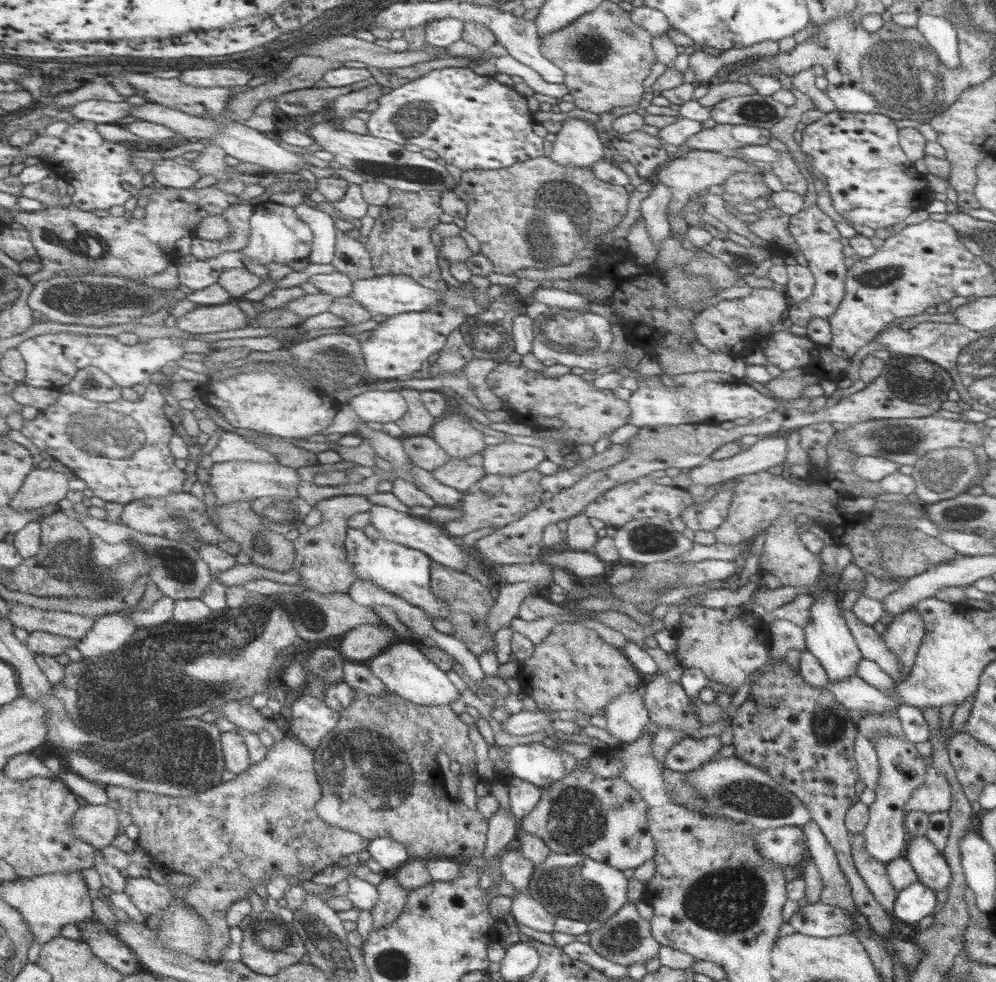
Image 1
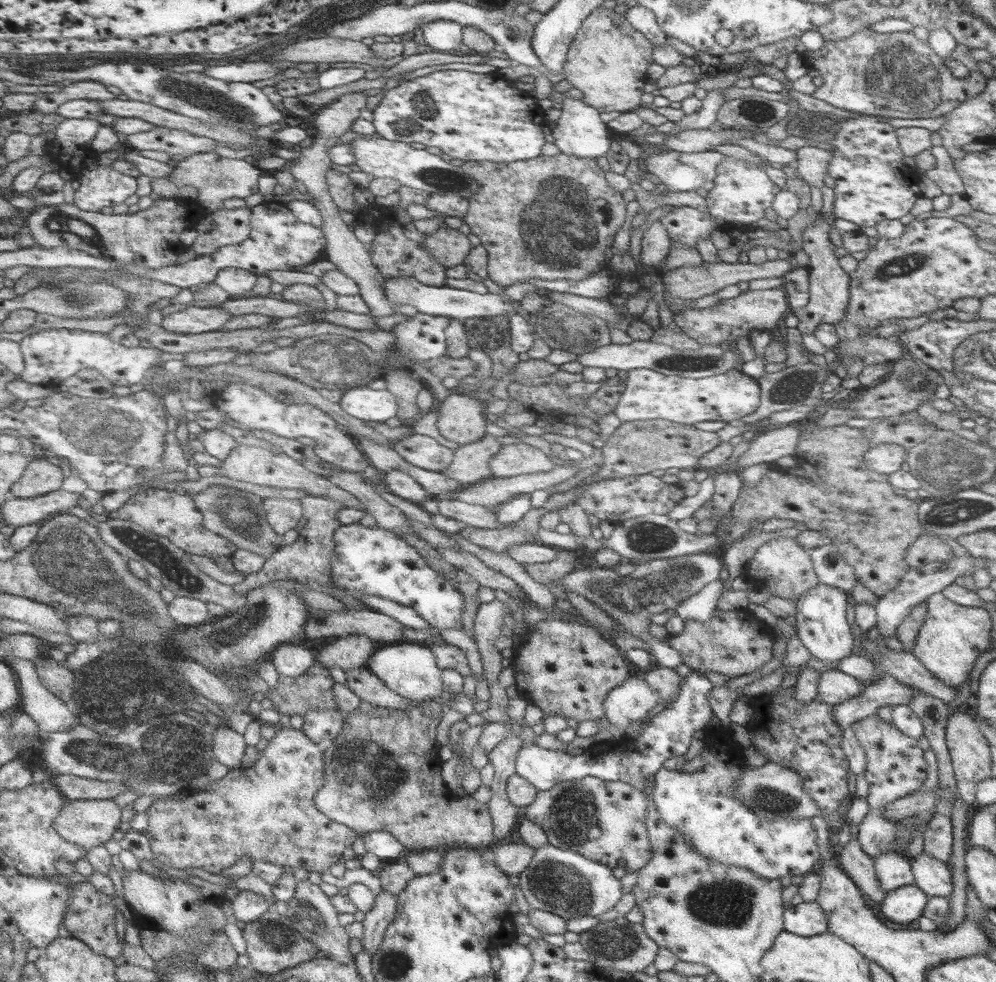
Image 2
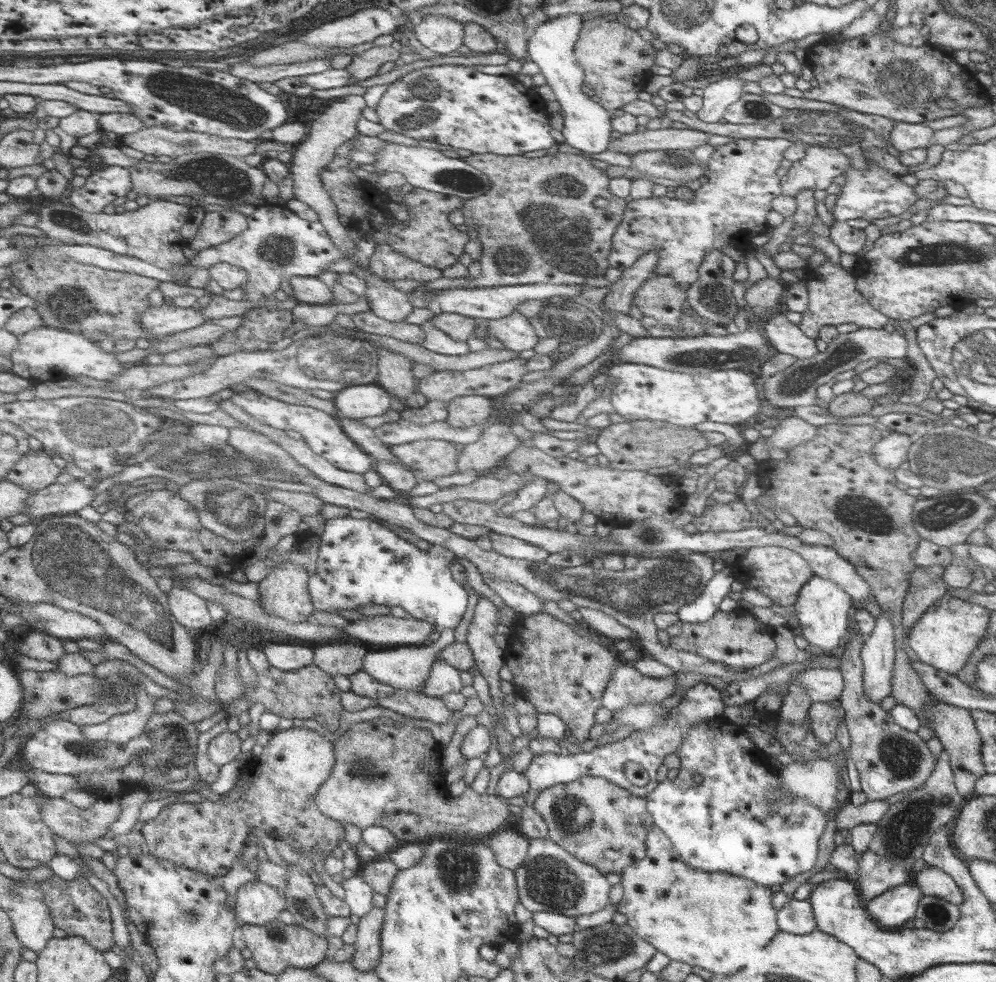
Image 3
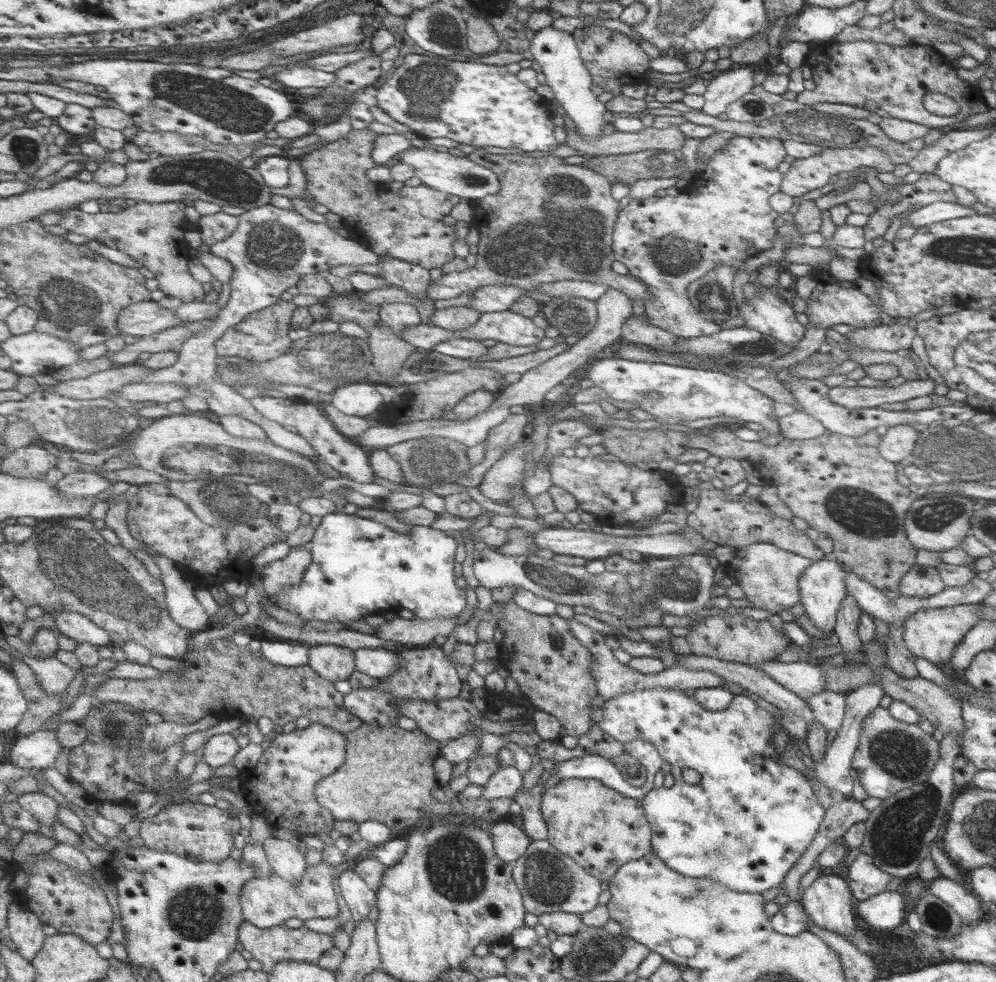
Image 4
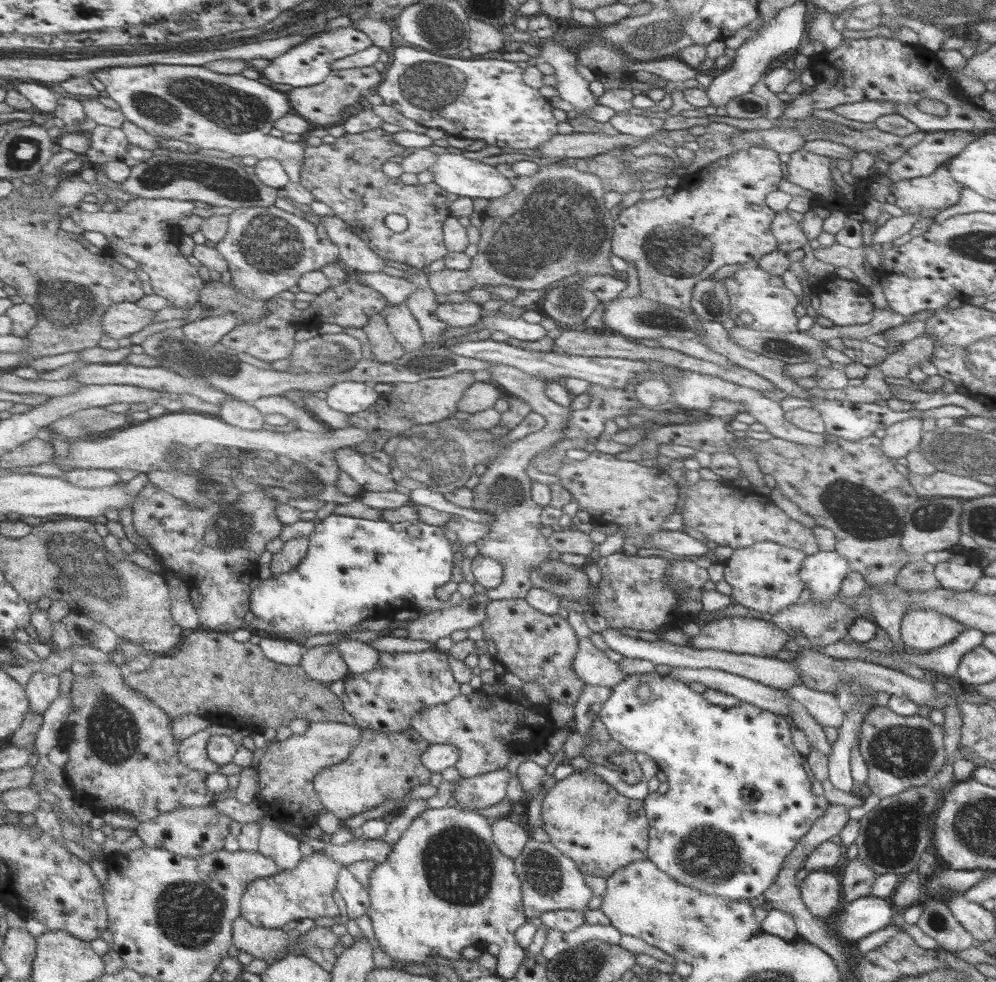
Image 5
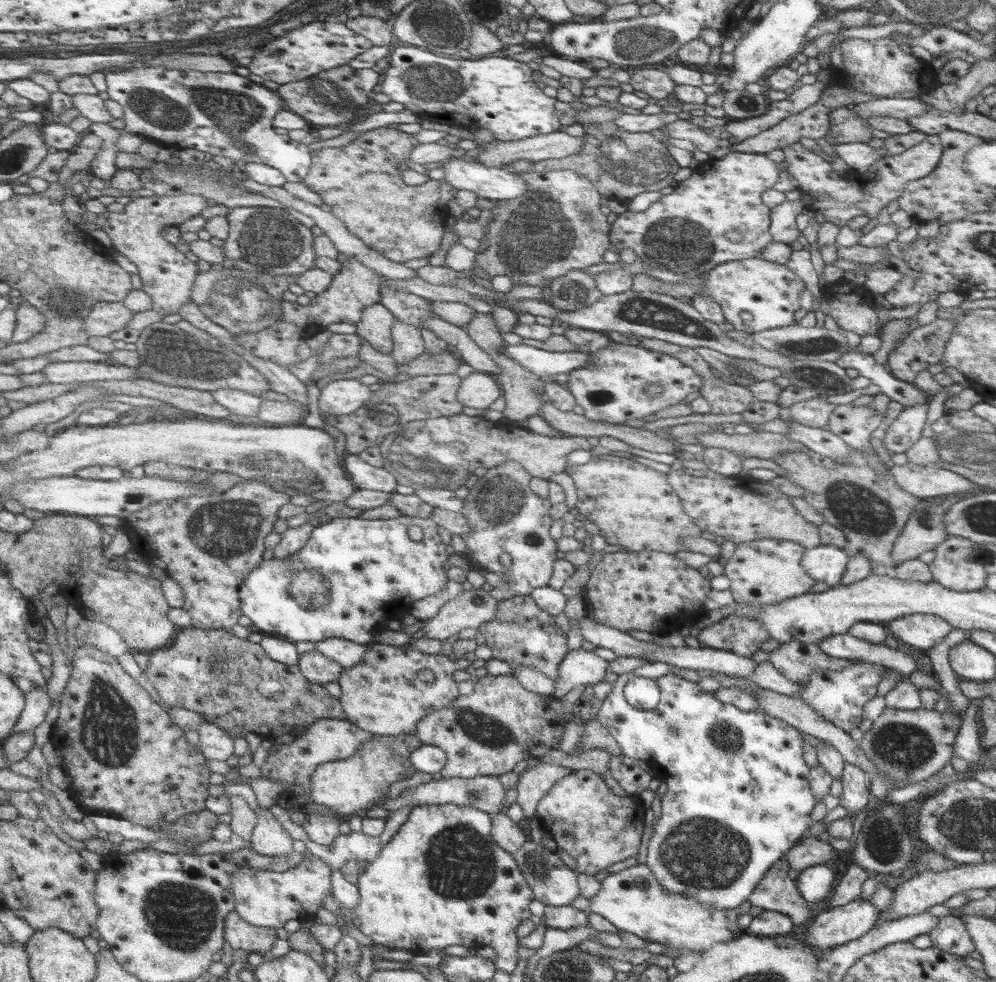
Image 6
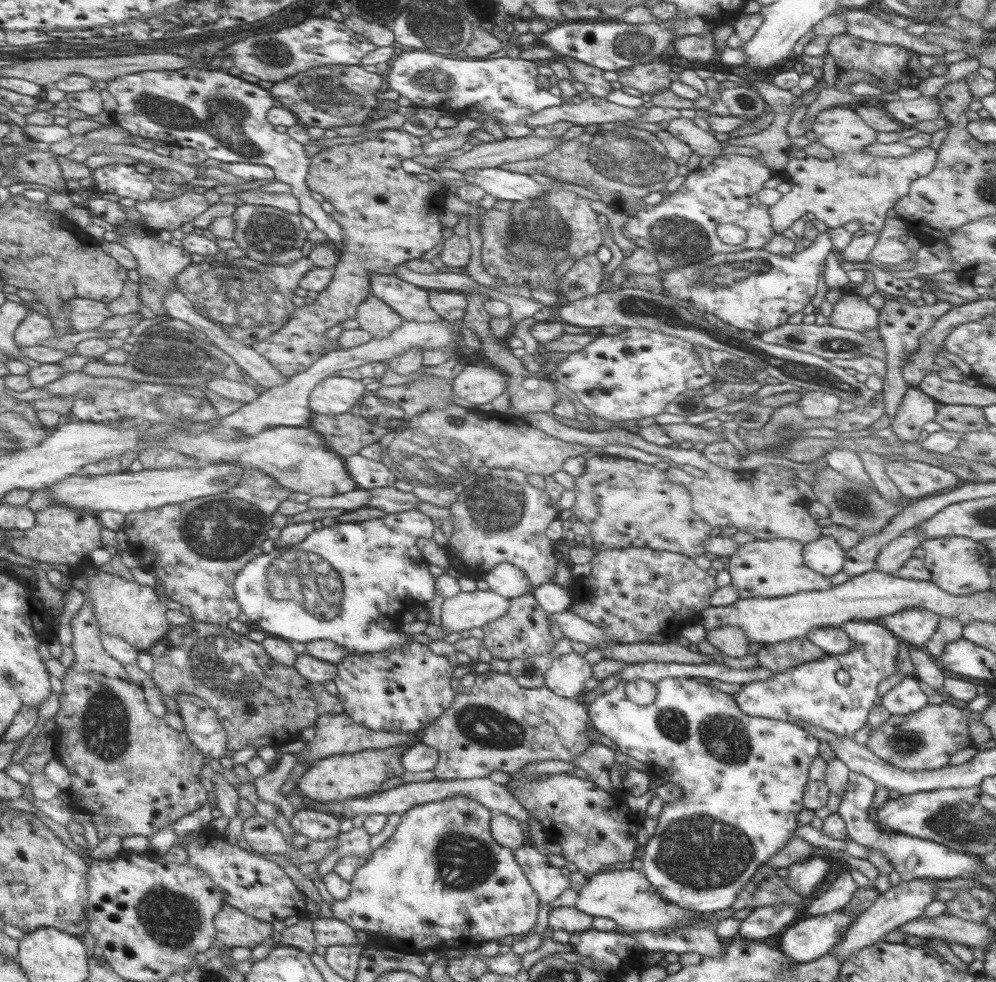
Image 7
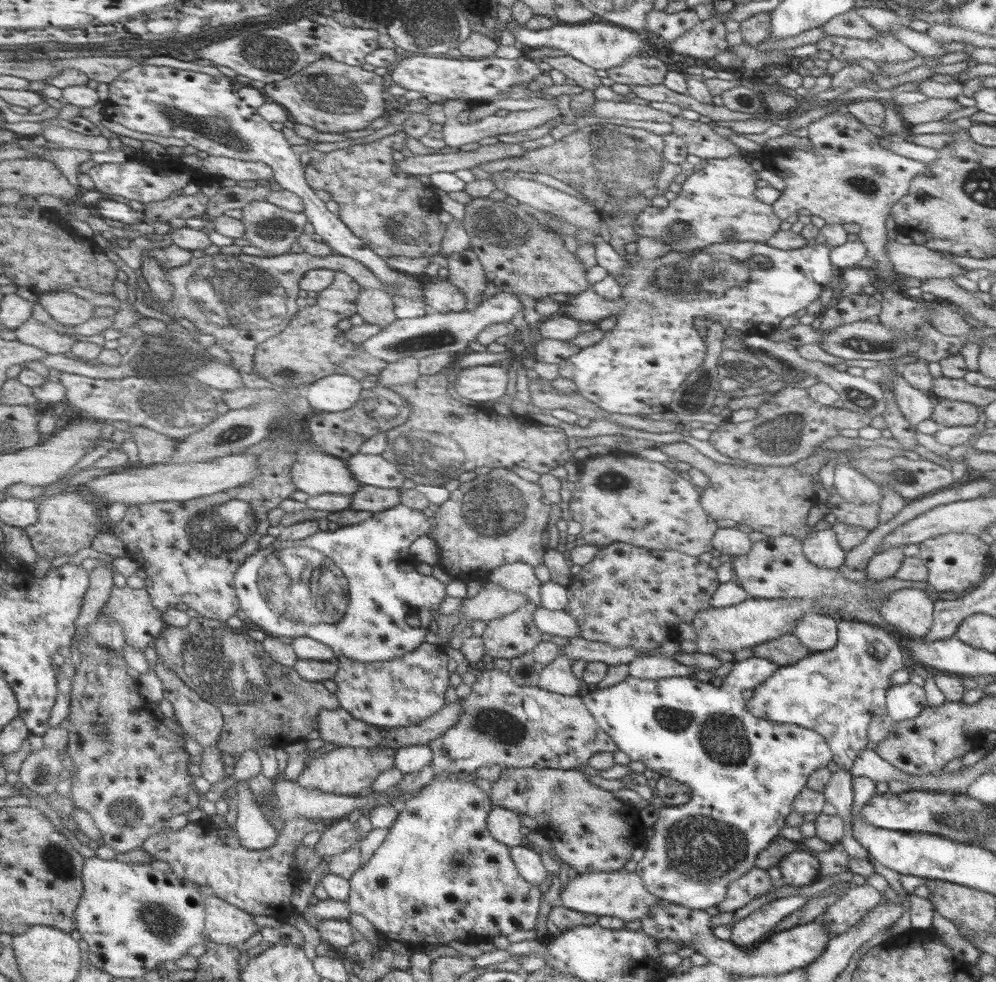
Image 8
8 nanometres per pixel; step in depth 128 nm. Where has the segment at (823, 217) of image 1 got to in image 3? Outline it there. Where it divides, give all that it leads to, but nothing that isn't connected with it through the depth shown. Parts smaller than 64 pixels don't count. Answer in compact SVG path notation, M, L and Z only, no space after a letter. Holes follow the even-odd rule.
M825 261L819 268L814 269L814 276L808 278L809 294L808 309L803 313L802 322L798 325L801 332L814 340L819 338L822 326L837 327L841 324L855 324L862 328L883 328L889 318L875 310L857 291L855 276L846 272L840 265Z

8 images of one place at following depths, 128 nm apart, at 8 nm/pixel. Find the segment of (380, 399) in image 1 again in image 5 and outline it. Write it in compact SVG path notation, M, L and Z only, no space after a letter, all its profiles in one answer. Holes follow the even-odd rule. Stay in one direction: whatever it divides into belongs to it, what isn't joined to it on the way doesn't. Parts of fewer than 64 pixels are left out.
M344 382L332 386L327 392L326 399L330 408L344 412L344 414L358 414L370 408L382 398L372 386L362 382Z

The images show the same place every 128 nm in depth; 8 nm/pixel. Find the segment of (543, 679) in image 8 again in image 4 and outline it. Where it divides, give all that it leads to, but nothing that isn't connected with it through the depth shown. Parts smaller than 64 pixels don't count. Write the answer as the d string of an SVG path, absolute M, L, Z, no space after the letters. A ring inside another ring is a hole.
M567 619L570 628L579 641L591 653L593 653L592 671L594 680L597 681L598 692L600 696L604 696L604 701L612 700L616 696L624 694L624 692L636 692L638 690L651 690L652 688L678 688L678 690L688 690L688 688L703 689L724 687L728 681L725 677L716 676L710 670L692 670L692 668L684 668L684 666L673 666L659 672L658 674L646 674L638 672L637 669L630 668L630 665L623 664L622 660L618 660L618 656L614 656L614 648L610 648L610 640L606 640L606 634L594 631L590 627L579 623L575 619Z

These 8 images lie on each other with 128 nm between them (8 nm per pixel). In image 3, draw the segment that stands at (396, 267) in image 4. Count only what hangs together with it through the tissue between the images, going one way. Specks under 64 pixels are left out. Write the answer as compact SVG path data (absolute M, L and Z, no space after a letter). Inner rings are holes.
M387 242L377 244L369 269L384 280L415 280L428 283L442 278L443 270L426 266L395 252Z

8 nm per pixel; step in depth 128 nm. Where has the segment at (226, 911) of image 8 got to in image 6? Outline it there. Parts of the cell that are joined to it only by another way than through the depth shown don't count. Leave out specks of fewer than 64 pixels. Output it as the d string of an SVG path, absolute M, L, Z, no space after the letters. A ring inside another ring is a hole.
M234 910L225 920L226 942L233 948L244 952L264 954L268 952L278 938L275 928L264 928L248 924Z

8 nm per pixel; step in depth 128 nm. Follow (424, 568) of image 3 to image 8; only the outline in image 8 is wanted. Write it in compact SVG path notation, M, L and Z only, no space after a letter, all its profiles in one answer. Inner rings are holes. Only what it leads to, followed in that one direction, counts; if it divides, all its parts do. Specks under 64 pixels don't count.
M398 504L372 513L372 518L354 526L340 527L335 532L320 531L303 540L278 541L277 546L258 549L241 564L234 579L246 619L260 626L268 636L291 639L302 636L324 643L334 651L336 661L340 657L348 657L358 662L373 663L397 659L416 651L424 643L428 630L410 626L405 618L421 608L436 614L447 596L446 584L436 576L426 576L426 572L418 568L418 560L410 554L414 540L431 530L426 513Z

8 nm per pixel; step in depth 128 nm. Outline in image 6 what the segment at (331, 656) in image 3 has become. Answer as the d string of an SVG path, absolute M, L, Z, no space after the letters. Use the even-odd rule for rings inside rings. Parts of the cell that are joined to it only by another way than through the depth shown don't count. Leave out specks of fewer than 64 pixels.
M316 650L302 653L297 666L311 683L319 685L338 681L341 678L342 671L345 670L340 663Z

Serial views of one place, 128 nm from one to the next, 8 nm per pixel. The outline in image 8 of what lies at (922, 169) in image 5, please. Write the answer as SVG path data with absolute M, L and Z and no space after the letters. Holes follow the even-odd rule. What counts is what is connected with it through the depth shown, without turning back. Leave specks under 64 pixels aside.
M834 111L813 121L807 129L813 152L804 151L802 147L780 147L766 152L761 158L763 166L777 173L786 183L783 194L773 204L774 212L784 221L789 215L807 208L828 224L859 224L858 238L866 246L866 257L876 261L870 273L880 287L890 286L898 274L888 254L886 219L894 203L909 194L912 178L927 171L927 164L885 149L872 128L862 124L852 113Z

